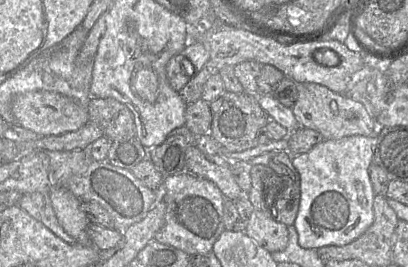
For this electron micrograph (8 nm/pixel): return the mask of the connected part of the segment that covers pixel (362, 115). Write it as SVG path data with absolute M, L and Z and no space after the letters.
M297 83L297 100L291 109L300 127L317 131L324 139L338 140L354 135L377 137L379 126L364 105L316 83Z

